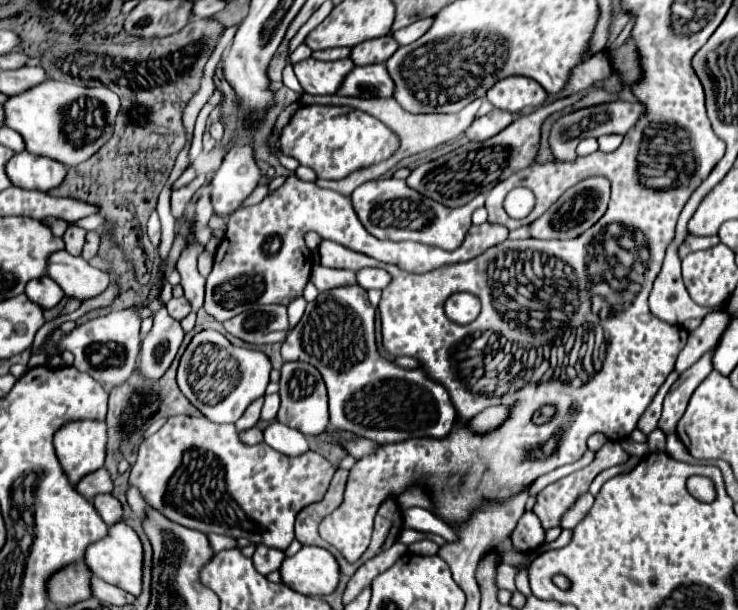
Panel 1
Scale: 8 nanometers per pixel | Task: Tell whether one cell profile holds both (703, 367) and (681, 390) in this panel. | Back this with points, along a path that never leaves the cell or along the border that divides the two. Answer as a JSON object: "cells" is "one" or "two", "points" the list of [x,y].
{"cells":"one","points":[[693,379]]}

